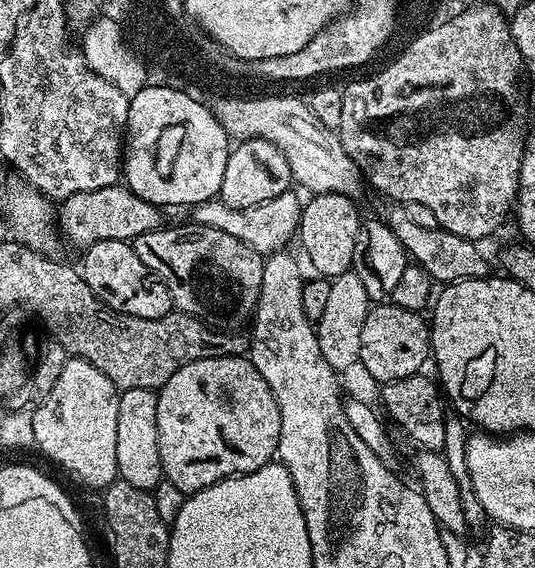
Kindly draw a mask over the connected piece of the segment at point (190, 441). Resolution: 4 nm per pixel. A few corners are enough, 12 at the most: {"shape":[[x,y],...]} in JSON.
{"shape":[[244,356],[160,387],[164,478],[196,494],[277,457],[278,400]]}

